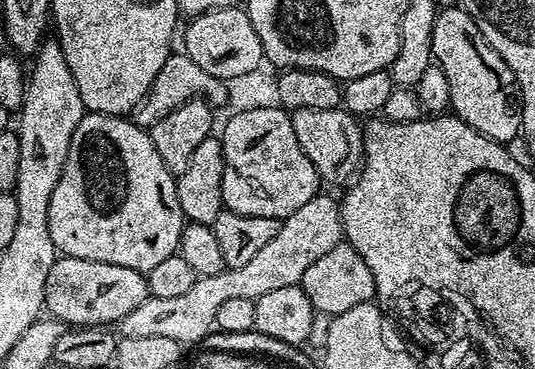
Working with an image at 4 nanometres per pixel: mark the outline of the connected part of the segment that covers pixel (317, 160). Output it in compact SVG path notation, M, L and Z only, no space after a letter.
M303 107L292 110L291 116L295 127L295 139L299 139L299 147L303 147L303 155L311 159L322 182L330 181L333 185L339 184L340 181L348 182L360 170L365 152L365 138L362 122L353 114L343 107L331 110Z

